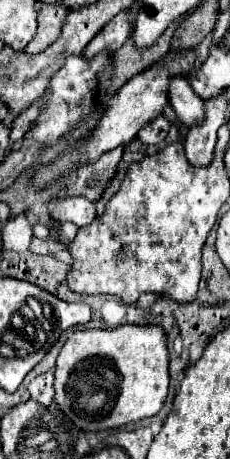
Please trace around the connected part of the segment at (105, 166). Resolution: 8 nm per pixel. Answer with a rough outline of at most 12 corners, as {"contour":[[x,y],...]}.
{"contour":[[125,145],[77,169],[65,195],[101,199]]}

